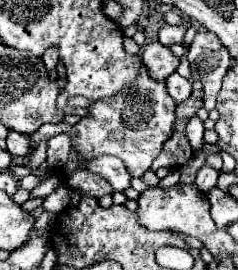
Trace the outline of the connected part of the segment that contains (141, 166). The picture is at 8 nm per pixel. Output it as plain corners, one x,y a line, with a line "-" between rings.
141,66
131,86
127,86
113,98
105,98
103,102
93,102
89,106
89,116
81,118
75,126
69,126
63,120
57,124
43,124
35,134
31,134
31,142
33,146
37,146
41,140
49,140
61,132
67,132
71,136
73,150
81,154
81,158
91,160
101,154
117,156
123,160
129,174
139,178
151,168
165,140
173,134
173,128
175,128
175,102
167,94
165,82
153,80
147,68

